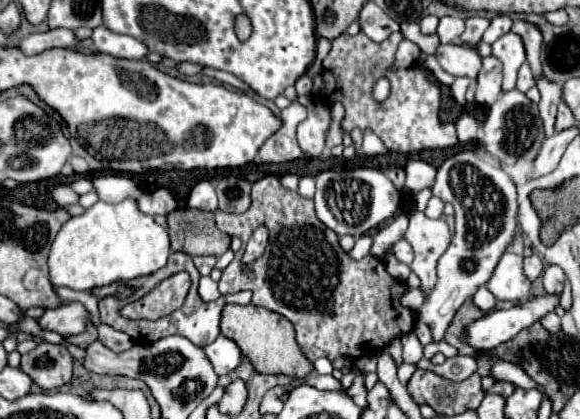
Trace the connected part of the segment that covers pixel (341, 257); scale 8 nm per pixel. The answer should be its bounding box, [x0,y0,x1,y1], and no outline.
[216,175,414,361]

